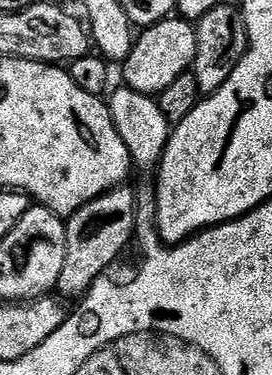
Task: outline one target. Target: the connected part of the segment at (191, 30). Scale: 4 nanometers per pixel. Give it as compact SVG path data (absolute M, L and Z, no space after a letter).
M170 18L150 24L142 32L145 33L134 39L133 48L123 61L123 84L141 95L157 98L163 90L167 90L167 86L171 86L171 82L175 82L175 78L192 69L197 49L197 29L190 21Z

